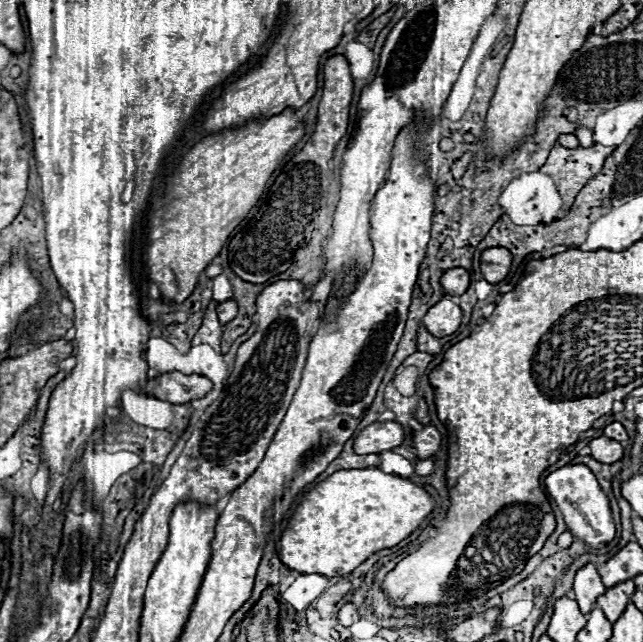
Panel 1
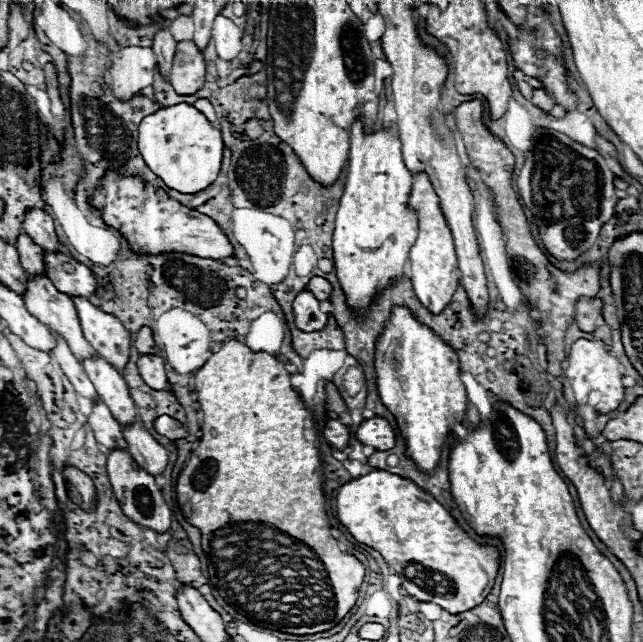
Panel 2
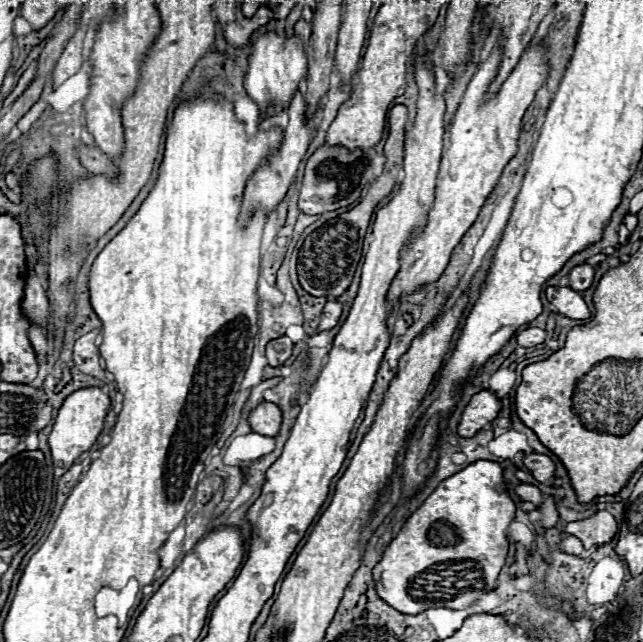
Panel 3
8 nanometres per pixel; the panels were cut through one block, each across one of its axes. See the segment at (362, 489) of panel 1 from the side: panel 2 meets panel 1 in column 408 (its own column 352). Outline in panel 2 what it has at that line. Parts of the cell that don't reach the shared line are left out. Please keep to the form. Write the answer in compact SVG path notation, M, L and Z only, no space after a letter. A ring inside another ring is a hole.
M372 470L370 474L340 486L336 506L338 520L348 532L358 542L378 550L386 564L398 574L404 574L412 564L424 568L426 580L414 580L416 584L404 586L416 600L434 602L450 614L460 614L482 604L492 592L500 570L498 546L476 542L438 500L418 488L412 480L386 470ZM434 574L448 578L448 582L452 582L452 592L432 592Z

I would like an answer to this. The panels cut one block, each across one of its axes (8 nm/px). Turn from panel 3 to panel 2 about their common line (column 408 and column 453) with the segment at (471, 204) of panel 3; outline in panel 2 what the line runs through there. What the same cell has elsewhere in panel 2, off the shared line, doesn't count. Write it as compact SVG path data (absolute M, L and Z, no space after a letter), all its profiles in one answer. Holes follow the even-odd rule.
M420 172L414 180L412 194L410 194L410 206L418 210L418 238L408 254L408 260L410 260L408 276L412 280L418 300L434 314L440 314L448 306L452 294L456 292L456 288L460 284L460 270L458 270L452 232L442 214L440 198L436 196L430 176L426 172Z

